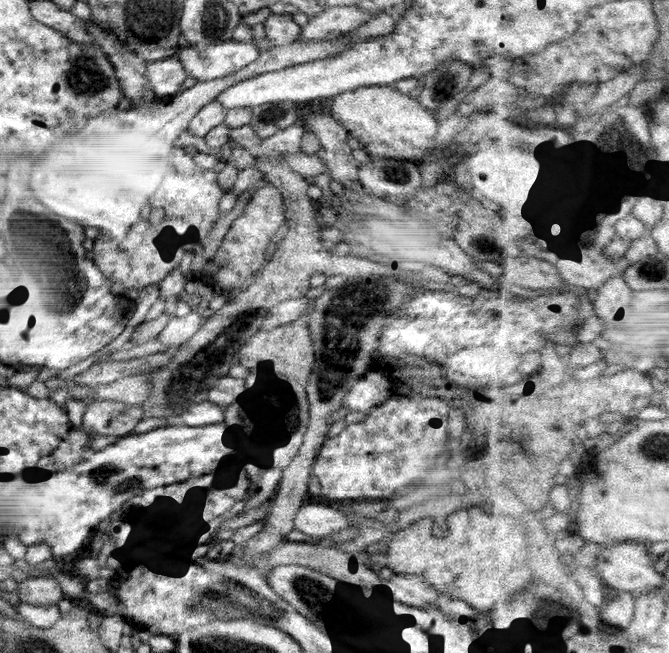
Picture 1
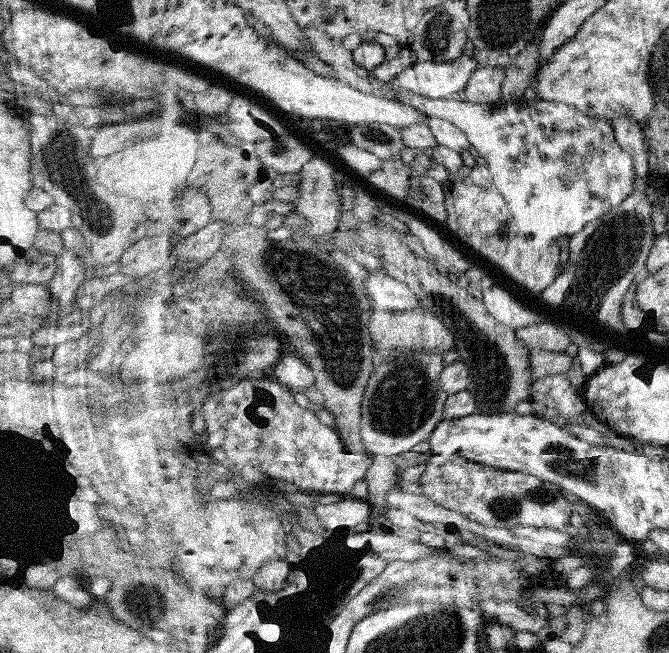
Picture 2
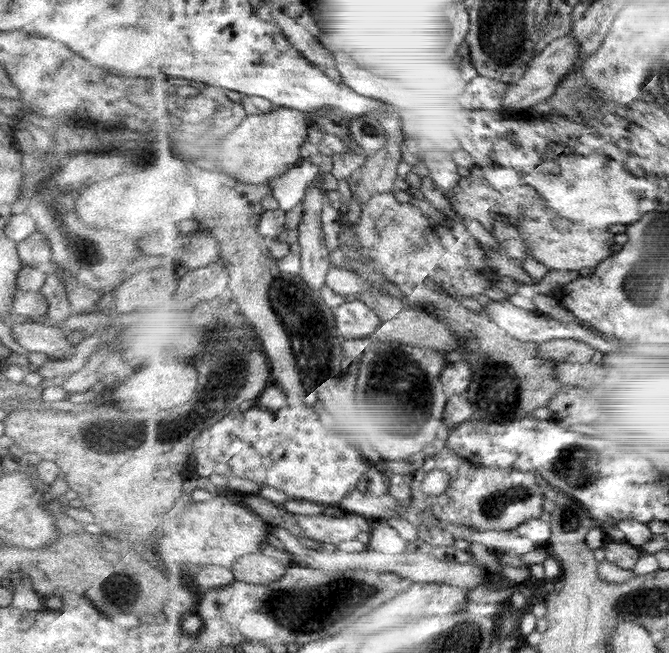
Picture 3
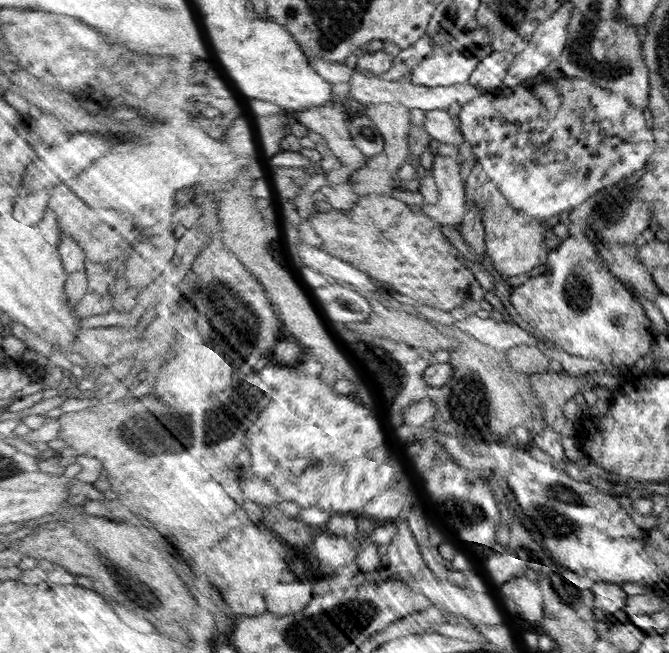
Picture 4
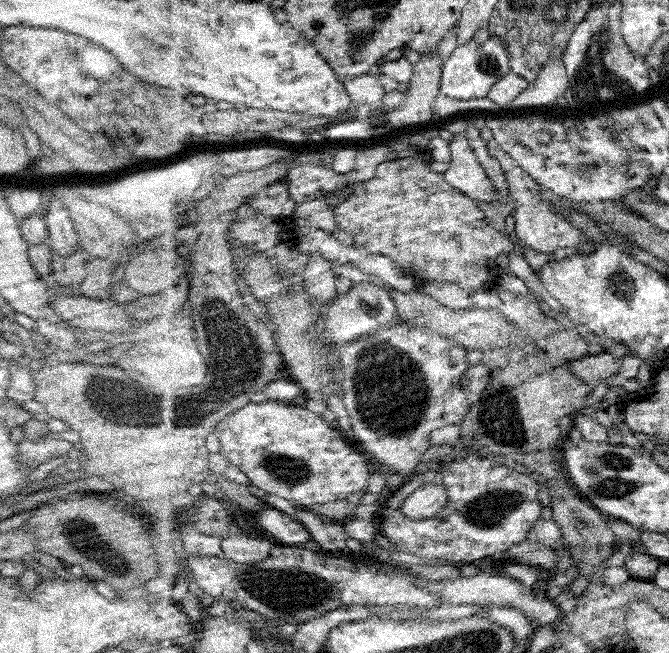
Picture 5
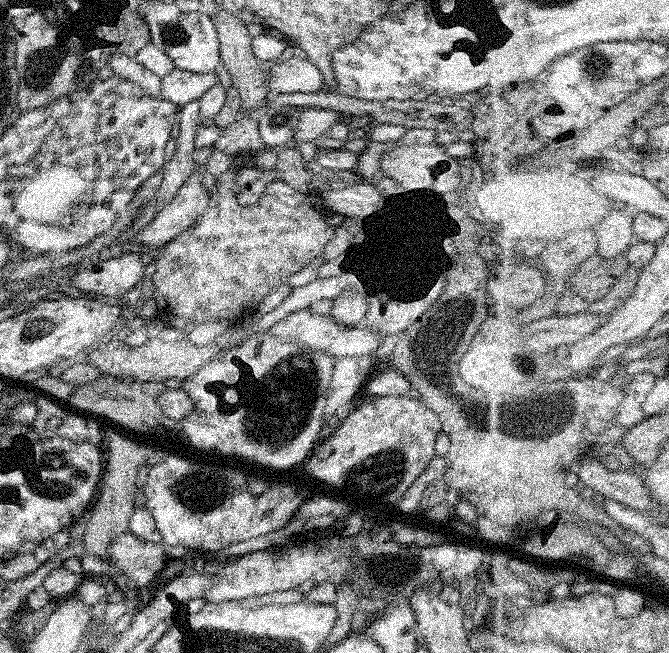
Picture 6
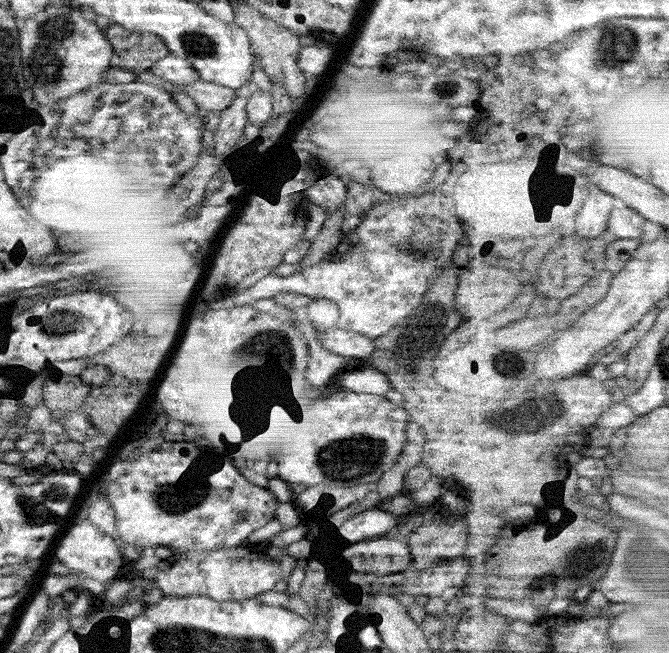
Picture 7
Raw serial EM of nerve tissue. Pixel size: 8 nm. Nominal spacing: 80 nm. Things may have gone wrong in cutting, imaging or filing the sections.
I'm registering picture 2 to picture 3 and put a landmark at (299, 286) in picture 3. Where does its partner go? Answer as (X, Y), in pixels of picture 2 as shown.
(303, 254)

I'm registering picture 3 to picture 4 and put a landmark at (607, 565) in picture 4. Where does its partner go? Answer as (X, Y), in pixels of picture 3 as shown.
(634, 509)

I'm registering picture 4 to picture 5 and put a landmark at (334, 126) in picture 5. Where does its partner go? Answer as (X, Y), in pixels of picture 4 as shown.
(306, 111)

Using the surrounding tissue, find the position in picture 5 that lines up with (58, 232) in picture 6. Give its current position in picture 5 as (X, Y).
(596, 186)

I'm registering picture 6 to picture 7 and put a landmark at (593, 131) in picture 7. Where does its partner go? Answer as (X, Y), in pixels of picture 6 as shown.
(610, 144)

